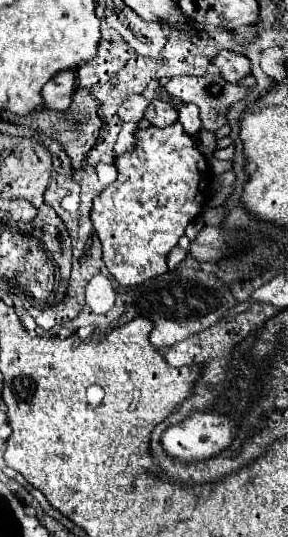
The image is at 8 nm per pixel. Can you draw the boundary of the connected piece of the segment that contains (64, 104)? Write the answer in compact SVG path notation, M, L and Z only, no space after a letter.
M59 71L59 75L55 75L55 79L51 79L41 91L45 107L55 111L65 111L71 103L73 87L75 87L75 73Z

